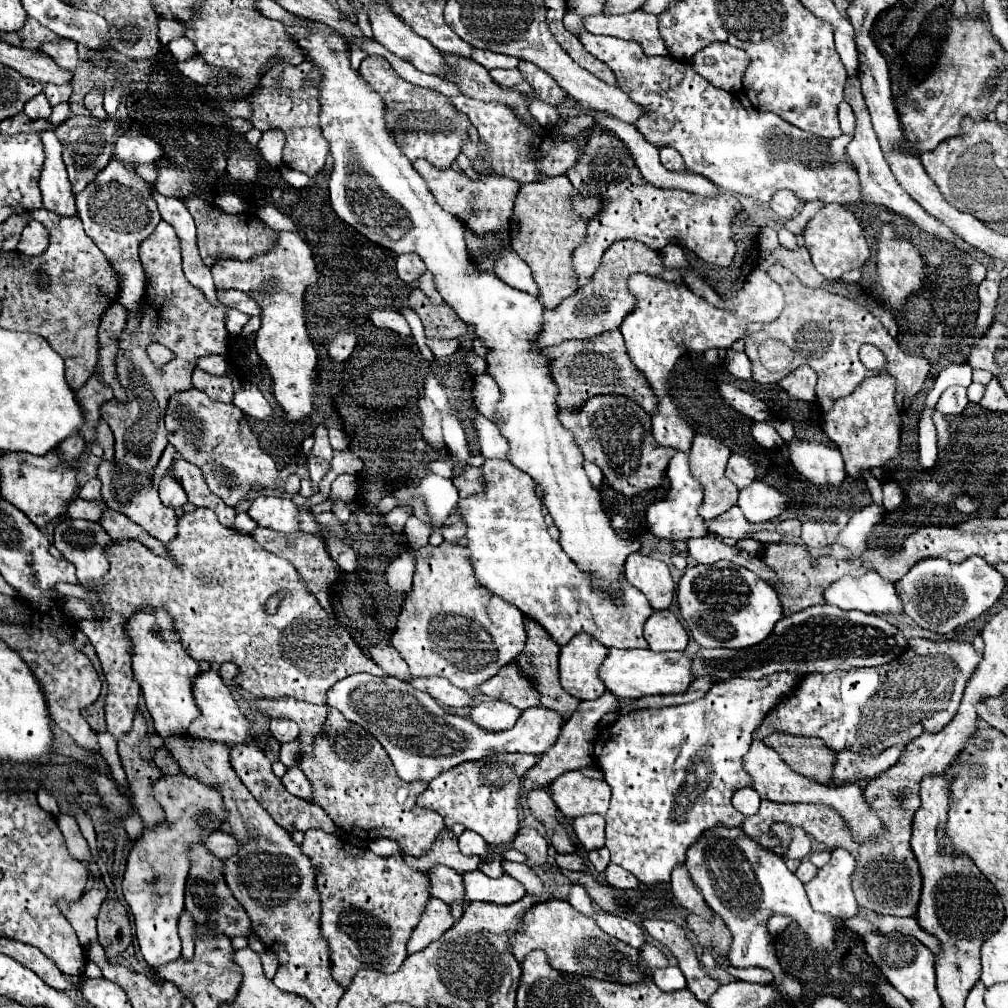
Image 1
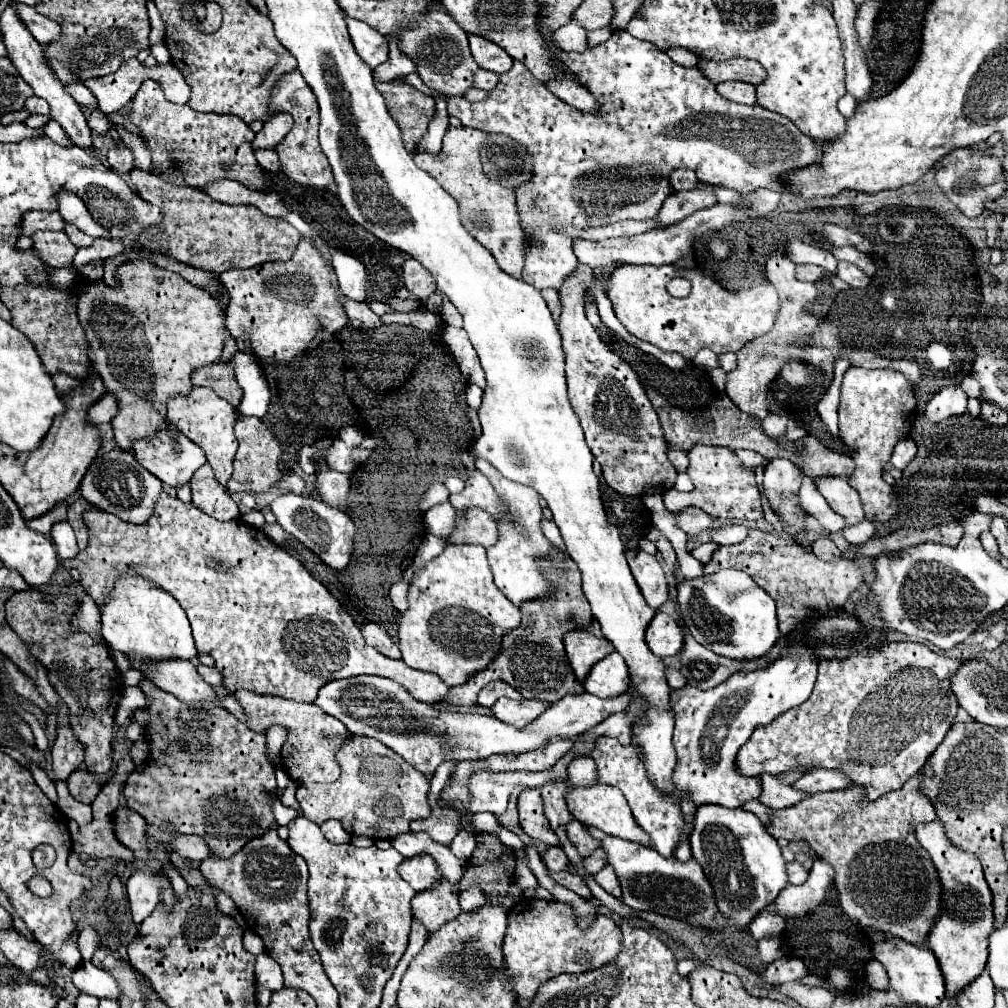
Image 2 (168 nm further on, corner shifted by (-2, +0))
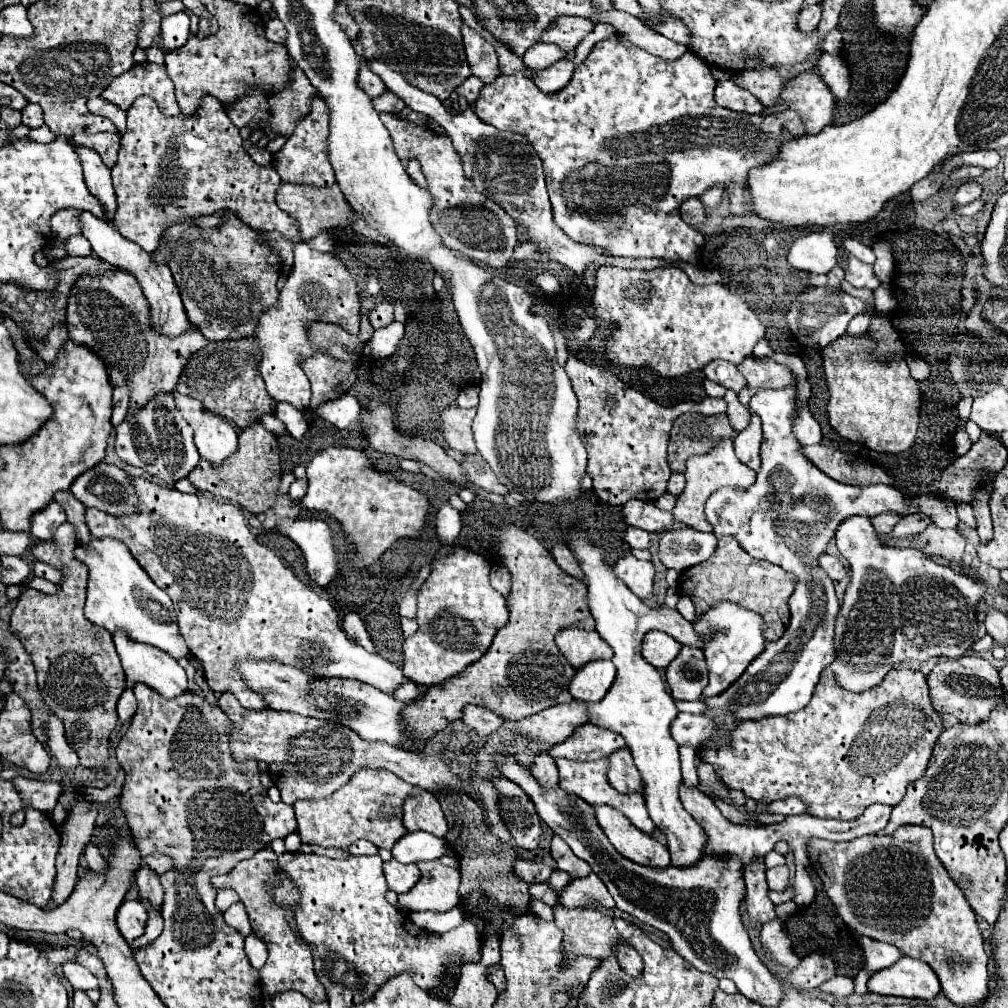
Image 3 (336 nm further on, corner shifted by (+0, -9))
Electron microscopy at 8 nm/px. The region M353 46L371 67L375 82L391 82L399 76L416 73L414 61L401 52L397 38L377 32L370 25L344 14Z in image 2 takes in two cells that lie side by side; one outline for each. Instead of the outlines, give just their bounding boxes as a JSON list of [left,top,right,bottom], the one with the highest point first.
[[344,14,389,69],[372,37,416,82]]

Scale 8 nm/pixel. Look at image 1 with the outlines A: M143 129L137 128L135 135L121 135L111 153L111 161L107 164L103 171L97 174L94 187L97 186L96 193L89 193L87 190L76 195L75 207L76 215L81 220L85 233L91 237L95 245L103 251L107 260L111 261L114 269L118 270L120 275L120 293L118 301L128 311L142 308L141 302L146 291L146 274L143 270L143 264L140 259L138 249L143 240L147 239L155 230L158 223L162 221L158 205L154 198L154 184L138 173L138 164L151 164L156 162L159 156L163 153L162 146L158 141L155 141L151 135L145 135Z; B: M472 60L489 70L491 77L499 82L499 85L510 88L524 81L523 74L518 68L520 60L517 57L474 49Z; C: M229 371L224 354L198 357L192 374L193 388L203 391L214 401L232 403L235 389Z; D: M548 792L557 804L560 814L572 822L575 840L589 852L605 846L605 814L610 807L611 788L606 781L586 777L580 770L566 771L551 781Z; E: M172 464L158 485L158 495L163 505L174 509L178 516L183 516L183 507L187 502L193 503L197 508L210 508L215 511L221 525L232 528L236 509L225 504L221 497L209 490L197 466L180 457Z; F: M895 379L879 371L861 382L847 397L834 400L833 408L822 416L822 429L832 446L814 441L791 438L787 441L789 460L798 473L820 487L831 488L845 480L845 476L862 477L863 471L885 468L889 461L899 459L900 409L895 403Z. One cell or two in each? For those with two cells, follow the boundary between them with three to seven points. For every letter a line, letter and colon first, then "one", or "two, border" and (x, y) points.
A: one
B: two, border (517, 67), (495, 68), (490, 71)
C: two, border (196, 368), (211, 374), (228, 373)
D: two, border (603, 815), (597, 813), (583, 814), (570, 820)
E: two, border (168, 474), (179, 483), (188, 501)
F: two, border (833, 445), (838, 449), (842, 457), (847, 474)

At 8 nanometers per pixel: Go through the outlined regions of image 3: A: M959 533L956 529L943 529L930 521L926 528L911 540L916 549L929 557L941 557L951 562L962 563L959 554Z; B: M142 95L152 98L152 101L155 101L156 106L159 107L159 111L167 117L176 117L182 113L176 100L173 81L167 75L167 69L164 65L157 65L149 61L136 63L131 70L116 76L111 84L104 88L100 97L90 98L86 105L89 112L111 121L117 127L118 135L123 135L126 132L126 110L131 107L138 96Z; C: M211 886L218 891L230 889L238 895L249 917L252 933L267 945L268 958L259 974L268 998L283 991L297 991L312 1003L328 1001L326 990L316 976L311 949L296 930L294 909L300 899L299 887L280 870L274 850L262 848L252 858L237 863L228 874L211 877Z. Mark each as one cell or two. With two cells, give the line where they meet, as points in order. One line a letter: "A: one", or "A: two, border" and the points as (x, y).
A: one
B: two, border (100, 97), (114, 103), (125, 111)
C: one

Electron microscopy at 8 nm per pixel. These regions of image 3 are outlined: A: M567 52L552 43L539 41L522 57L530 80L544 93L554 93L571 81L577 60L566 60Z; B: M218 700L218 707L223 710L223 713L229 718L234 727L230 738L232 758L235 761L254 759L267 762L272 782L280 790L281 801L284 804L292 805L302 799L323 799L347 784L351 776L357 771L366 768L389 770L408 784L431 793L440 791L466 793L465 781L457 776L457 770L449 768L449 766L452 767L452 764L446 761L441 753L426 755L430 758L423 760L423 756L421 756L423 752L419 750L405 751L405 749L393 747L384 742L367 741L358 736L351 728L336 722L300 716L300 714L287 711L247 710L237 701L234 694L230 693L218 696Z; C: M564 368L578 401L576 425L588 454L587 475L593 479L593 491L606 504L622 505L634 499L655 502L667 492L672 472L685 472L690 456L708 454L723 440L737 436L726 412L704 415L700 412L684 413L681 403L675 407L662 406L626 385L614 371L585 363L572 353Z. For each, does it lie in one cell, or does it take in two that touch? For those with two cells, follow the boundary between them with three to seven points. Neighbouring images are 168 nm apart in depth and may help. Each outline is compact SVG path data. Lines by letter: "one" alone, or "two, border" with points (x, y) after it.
A: two, border (565, 59), (559, 59), (544, 69), (531, 73)
B: one
C: two, border (683, 413), (672, 422), (669, 430), (666, 462), (672, 471)

